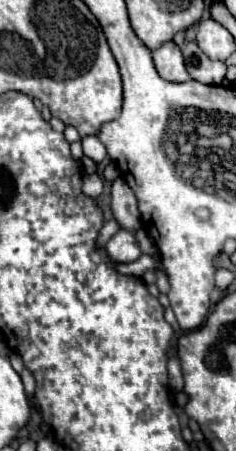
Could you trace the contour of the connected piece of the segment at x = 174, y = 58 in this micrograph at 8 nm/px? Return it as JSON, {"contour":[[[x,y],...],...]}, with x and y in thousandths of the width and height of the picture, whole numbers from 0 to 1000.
{"contour":[[[729,91],[695,95],[678,109],[661,109],[644,118],[644,126],[653,126],[661,157],[686,175],[737,180],[737,184],[771,184],[771,180],[805,175],[788,144],[780,144],[780,131],[771,131],[771,118]]]}

